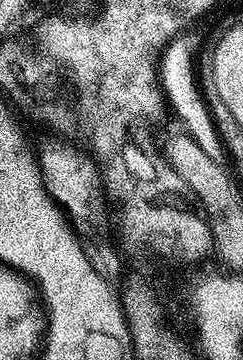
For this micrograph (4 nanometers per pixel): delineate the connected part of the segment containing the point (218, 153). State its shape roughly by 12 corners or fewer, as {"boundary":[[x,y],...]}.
{"boundary":[[195,23],[163,48],[159,85],[183,129],[209,158],[226,151],[202,97]]}

